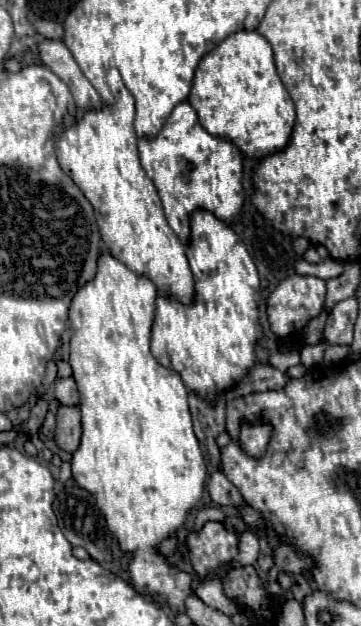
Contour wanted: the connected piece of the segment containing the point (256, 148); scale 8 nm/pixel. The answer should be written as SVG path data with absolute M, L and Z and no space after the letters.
M256 31L230 35L200 61L188 103L210 135L232 141L252 159L282 151L290 141L296 119L294 103L276 73L272 47Z

